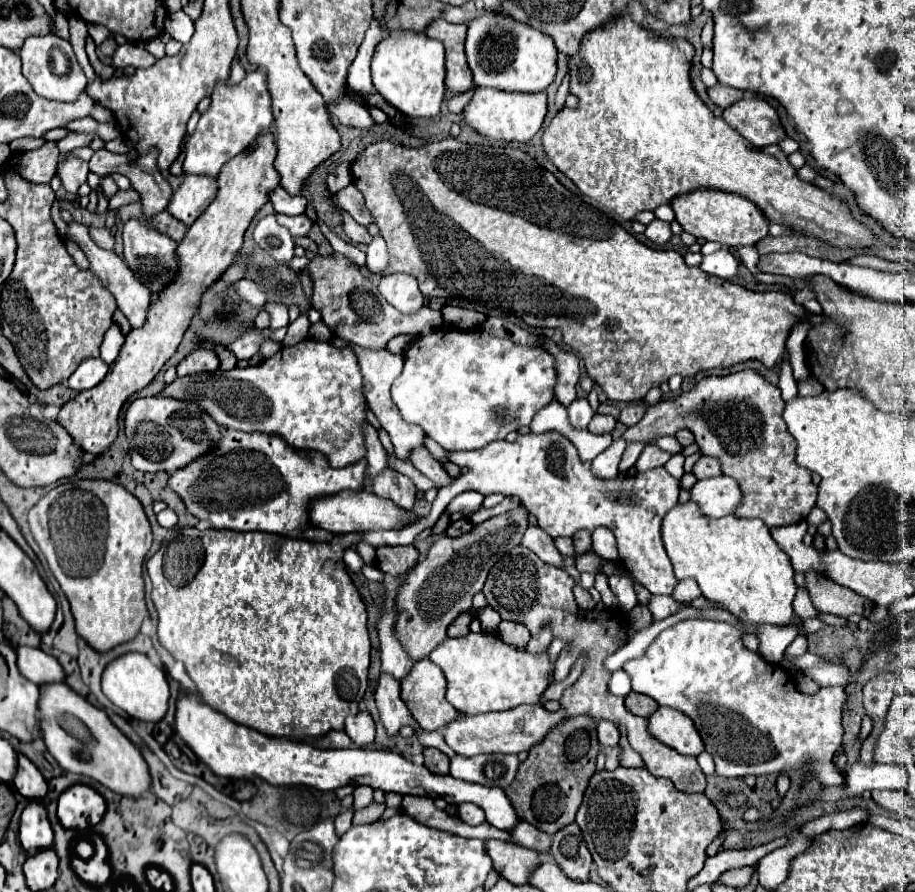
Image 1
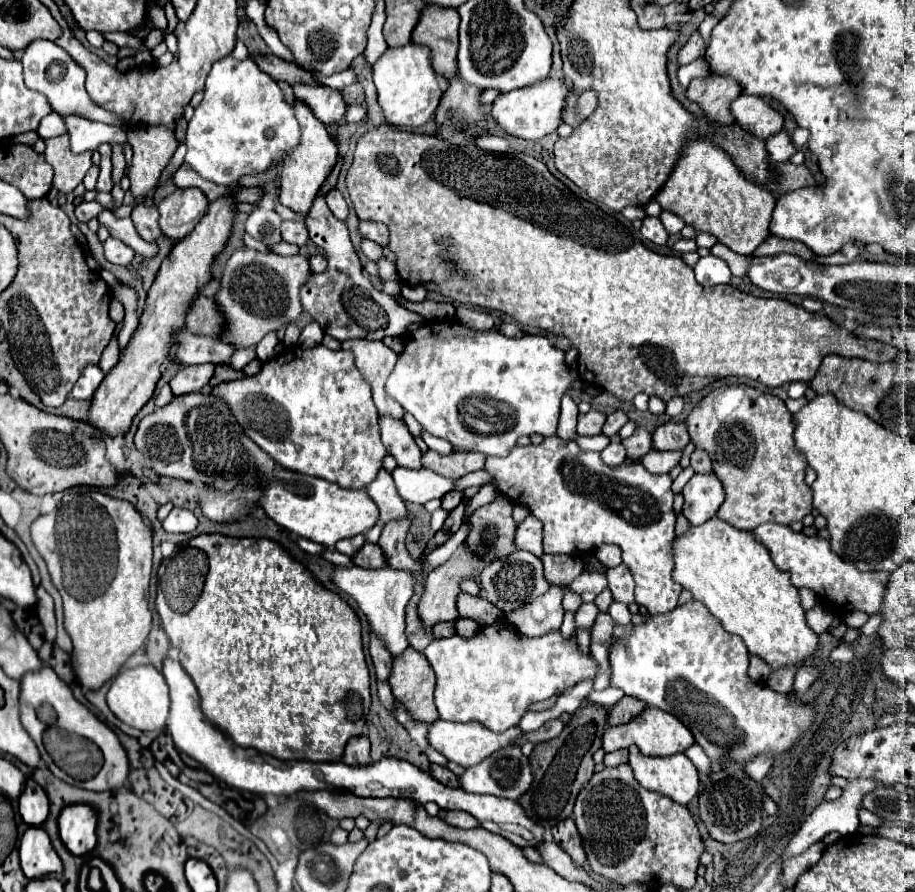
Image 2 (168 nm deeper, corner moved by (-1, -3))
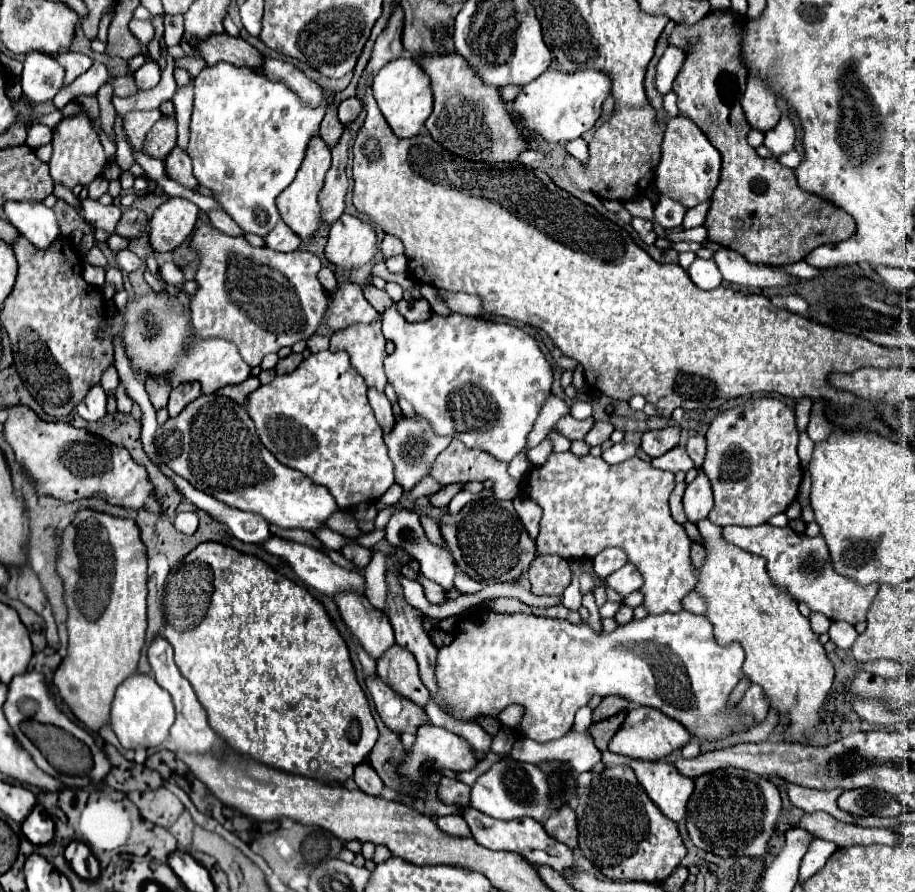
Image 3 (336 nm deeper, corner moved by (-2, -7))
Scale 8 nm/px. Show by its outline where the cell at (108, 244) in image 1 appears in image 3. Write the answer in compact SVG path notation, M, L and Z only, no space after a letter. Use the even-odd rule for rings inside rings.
M128 248L120 250L116 254L116 262L118 262L118 268L124 270L124 272L134 272L134 270L138 270L142 266L142 260L132 250L128 250Z

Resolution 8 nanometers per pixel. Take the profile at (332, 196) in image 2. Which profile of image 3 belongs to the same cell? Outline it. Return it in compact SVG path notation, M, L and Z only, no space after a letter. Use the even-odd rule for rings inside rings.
M342 214L330 228L324 256L336 268L352 270L372 262L378 252L378 238L370 222L362 222L356 216Z

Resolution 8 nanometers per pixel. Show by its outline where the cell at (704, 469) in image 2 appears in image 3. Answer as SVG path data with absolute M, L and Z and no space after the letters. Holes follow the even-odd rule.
M692 436L686 444L688 456L694 460L696 468L702 468L704 462L704 454L706 454L706 438L704 436Z

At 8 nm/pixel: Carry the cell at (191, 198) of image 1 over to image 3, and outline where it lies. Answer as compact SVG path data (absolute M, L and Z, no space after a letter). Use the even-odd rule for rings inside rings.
M168 198L158 206L148 222L148 238L154 252L172 252L178 248L192 234L198 214L198 206L184 198Z

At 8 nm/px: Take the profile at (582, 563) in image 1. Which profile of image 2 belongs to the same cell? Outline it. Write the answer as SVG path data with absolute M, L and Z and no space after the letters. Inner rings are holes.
M545 554L543 566L545 566L545 578L555 586L571 584L583 572L583 560L577 556L571 558L571 556Z

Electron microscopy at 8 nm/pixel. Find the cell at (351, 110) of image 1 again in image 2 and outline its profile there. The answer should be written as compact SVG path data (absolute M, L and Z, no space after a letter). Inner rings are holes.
M297 84L293 86L295 98L303 100L313 114L329 128L345 124L345 114L347 114L347 104L339 90L329 90L327 86L305 86Z

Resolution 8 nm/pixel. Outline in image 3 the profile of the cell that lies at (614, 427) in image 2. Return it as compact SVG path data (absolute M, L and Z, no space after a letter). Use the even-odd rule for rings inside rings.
M594 422L594 426L590 428L590 432L586 434L584 442L592 448L592 446L600 446L602 442L606 442L610 438L610 434L614 432L614 426L610 422Z

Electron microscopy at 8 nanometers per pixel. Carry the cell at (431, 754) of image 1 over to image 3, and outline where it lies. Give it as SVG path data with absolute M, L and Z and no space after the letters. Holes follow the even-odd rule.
M442 778L438 794L440 794L440 800L444 804L456 804L456 806L468 806L470 804L470 786L466 786L460 780Z

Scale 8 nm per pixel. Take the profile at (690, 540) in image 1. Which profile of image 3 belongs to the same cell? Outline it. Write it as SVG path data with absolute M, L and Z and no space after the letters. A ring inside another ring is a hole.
M708 518L700 520L696 526L708 558L702 570L698 570L698 584L694 590L708 602L706 618L714 626L716 642L722 646L738 642L744 648L746 660L742 672L752 684L762 686L770 710L778 712L778 724L786 718L784 738L790 742L808 740L816 732L820 708L834 680L834 668L818 642L818 634L812 632L808 618L798 612L798 604L770 582L764 558L724 542L720 526L712 524Z

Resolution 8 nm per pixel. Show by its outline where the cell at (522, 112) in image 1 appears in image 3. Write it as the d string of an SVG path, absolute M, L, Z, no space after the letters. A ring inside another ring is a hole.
M546 70L534 82L526 84L514 100L514 114L524 120L526 130L540 134L548 142L568 142L588 132L602 114L602 104L610 94L610 76L602 70L560 72Z

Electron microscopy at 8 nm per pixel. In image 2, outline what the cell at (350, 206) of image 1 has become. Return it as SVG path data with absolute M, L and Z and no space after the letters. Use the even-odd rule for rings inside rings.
M359 220L359 232L363 238L369 238L377 244L387 244L387 238L389 238L389 230L385 224L379 224L379 222L367 222L367 220Z

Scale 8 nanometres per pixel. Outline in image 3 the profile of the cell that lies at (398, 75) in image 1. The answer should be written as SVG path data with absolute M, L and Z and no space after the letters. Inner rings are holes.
M396 58L380 68L380 72L374 76L372 94L378 102L378 108L382 110L392 134L396 138L412 138L420 132L426 118L432 114L432 90L430 90L430 78L426 72L414 62L414 58Z

